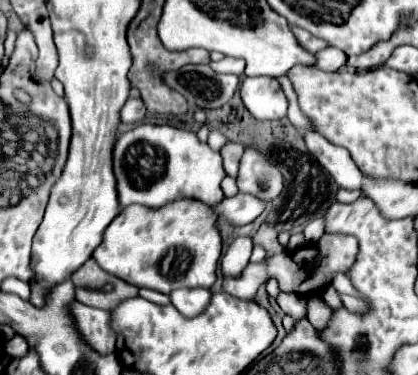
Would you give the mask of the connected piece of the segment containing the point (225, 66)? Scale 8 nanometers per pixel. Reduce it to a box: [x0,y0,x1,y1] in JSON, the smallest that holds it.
[211,57,245,75]

